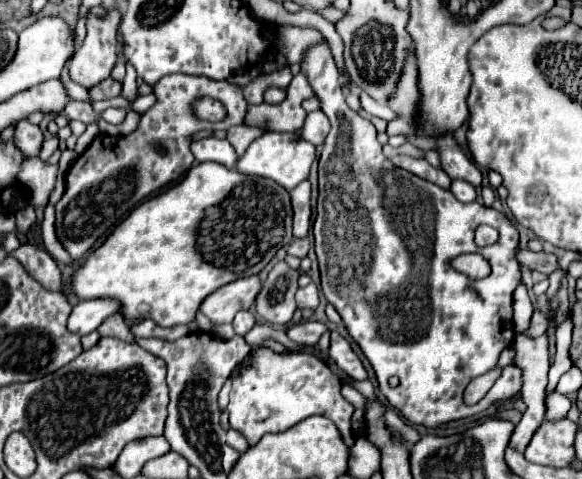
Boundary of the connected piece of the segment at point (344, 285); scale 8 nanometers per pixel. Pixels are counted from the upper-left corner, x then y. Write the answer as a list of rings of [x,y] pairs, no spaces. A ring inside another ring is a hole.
[[[325,40],[305,50],[301,72],[307,76],[315,96],[319,98],[321,110],[331,120],[331,132],[319,158],[319,198],[317,218],[313,224],[323,294],[327,302],[337,308],[347,332],[371,362],[383,396],[401,412],[407,422],[433,430],[441,424],[475,416],[495,402],[517,396],[523,386],[523,372],[511,364],[503,368],[501,378],[493,384],[483,400],[479,400],[475,406],[465,406],[463,402],[467,384],[495,368],[499,354],[505,348],[511,348],[515,338],[513,292],[521,280],[519,262],[515,258],[515,248],[519,244],[517,230],[501,212],[477,202],[463,204],[449,190],[425,182],[407,170],[395,168],[377,142],[375,126],[347,106],[339,72]],[[479,224],[497,228],[501,234],[499,242],[485,248],[475,246],[473,232]],[[463,250],[479,250],[491,266],[491,274],[481,278],[479,292],[473,288],[473,280],[469,276],[451,266],[451,260],[463,254]],[[389,376],[399,376],[401,384],[391,388],[387,384]]]

